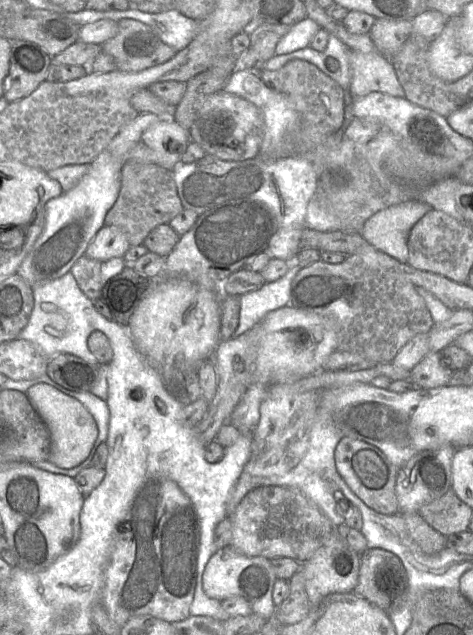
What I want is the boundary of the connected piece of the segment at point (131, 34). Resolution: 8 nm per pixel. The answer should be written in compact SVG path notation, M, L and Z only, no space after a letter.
M133 19L118 21L116 34L101 45L101 52L111 55L117 70L123 72L138 72L162 64L177 53L151 27Z

